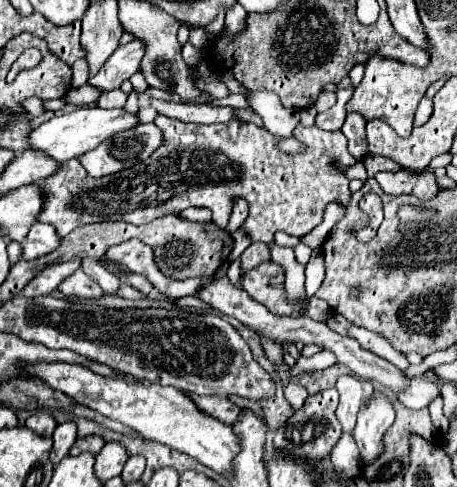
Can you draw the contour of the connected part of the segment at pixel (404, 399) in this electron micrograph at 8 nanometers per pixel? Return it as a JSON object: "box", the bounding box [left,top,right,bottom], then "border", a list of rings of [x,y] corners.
{"box":[397,377,441,409],"border":[[[413,377],[409,389],[405,393],[397,393],[399,401],[409,409],[423,409],[439,395],[441,395],[439,389],[425,377]]]}

